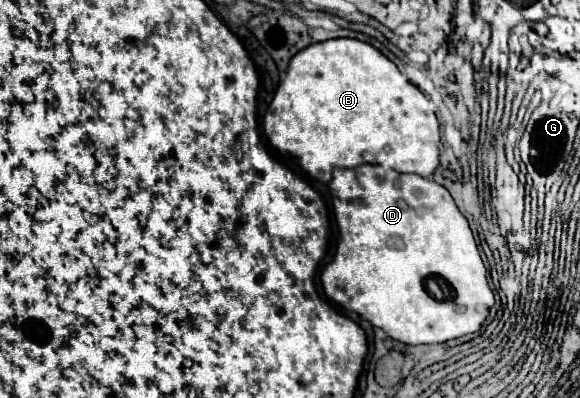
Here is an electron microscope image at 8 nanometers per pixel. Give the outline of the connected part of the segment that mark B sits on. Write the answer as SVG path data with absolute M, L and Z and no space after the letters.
M332 38L292 56L288 72L266 110L264 134L280 154L296 158L296 162L320 182L330 182L336 168L356 168L366 162L430 178L438 168L440 146L440 124L434 110L434 102L378 48L356 38Z

